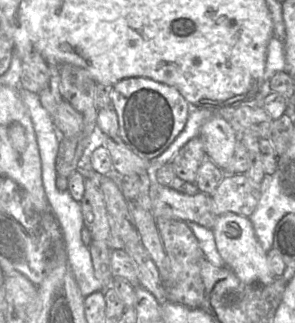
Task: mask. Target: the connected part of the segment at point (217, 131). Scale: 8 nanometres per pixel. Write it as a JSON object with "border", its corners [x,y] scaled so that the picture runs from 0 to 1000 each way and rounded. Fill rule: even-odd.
{"border":[[[725,356],[685,387],[675,421],[702,486],[749,523],[766,523],[793,480],[810,421],[776,378]]]}

